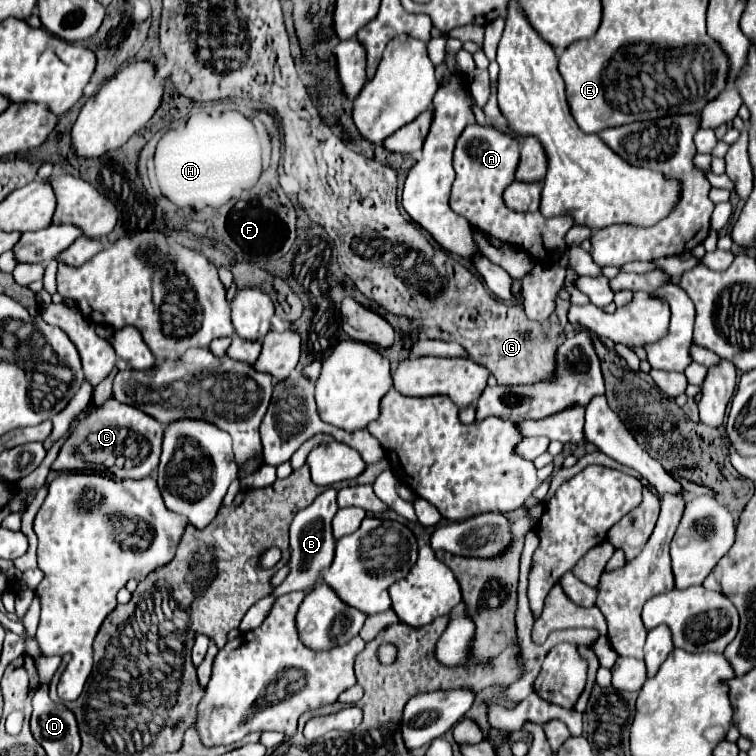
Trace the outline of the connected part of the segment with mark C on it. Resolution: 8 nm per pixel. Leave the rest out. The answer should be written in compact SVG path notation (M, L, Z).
M113 397L103 405L81 411L71 423L71 435L61 445L53 471L105 473L113 479L145 479L159 465L163 427L141 409L123 405Z

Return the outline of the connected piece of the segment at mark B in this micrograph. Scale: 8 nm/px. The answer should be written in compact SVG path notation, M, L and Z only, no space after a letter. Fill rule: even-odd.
M327 487L307 509L299 511L291 523L291 559L289 577L275 589L273 595L281 597L291 591L307 589L311 587L317 577L331 565L333 553L335 553L335 539L331 533L331 519L337 511L337 491L333 487Z

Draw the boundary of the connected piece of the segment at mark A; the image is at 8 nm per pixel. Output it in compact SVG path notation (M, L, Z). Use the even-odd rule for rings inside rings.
M477 123L465 127L461 137L457 139L455 155L453 155L453 167L457 173L457 179L451 191L451 209L463 215L477 231L491 235L503 243L509 243L513 247L519 247L531 253L533 259L543 261L549 255L551 245L555 249L555 255L567 249L565 235L573 227L573 217L559 215L559 217L547 219L539 211L517 213L505 207L503 191L505 187L509 187L509 183L515 181L517 165L519 165L519 141L515 139L515 135L507 135L493 127L485 127Z

